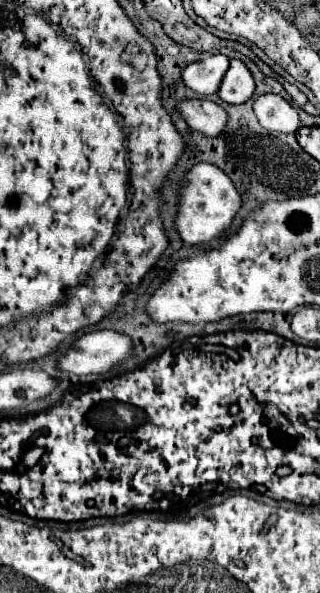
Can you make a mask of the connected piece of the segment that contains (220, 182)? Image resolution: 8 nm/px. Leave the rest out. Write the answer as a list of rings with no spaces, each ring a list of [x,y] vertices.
[[[196,164],[186,174],[186,180],[182,184],[182,202],[178,206],[176,228],[182,240],[190,246],[210,244],[232,226],[232,220],[240,208],[242,208],[242,198],[236,186],[220,168],[212,164]]]

